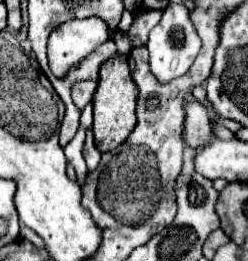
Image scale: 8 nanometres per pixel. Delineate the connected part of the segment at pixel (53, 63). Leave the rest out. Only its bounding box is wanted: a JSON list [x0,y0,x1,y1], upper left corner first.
[49,18,107,78]

